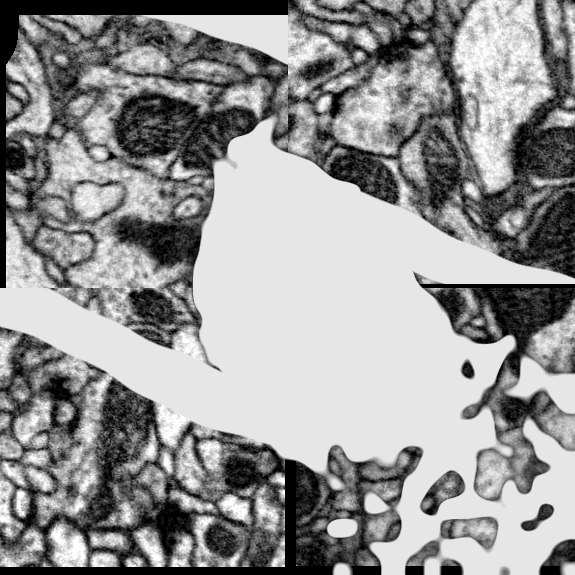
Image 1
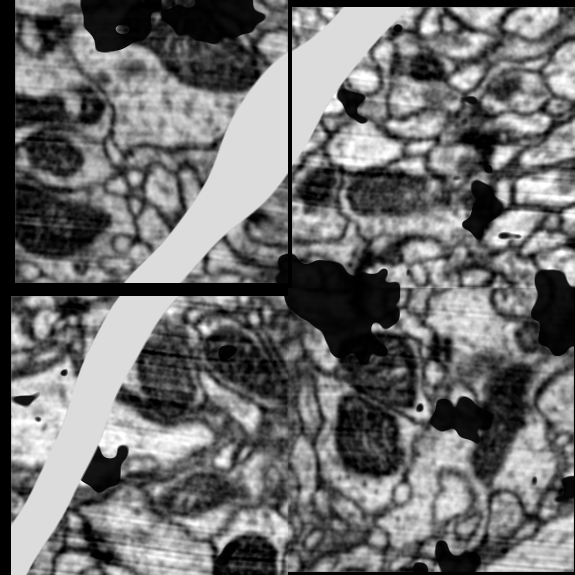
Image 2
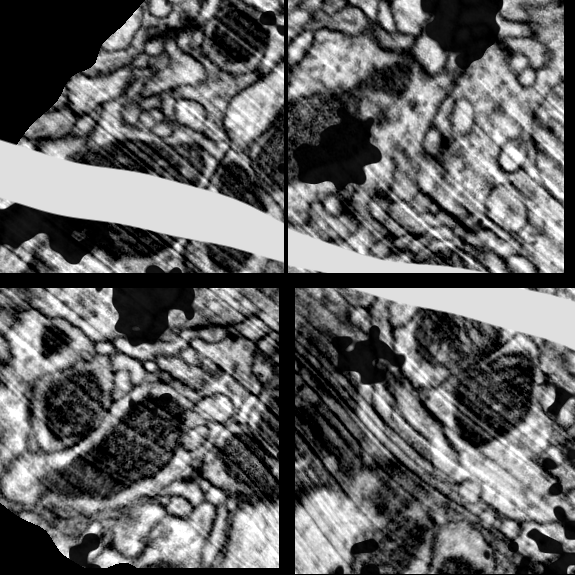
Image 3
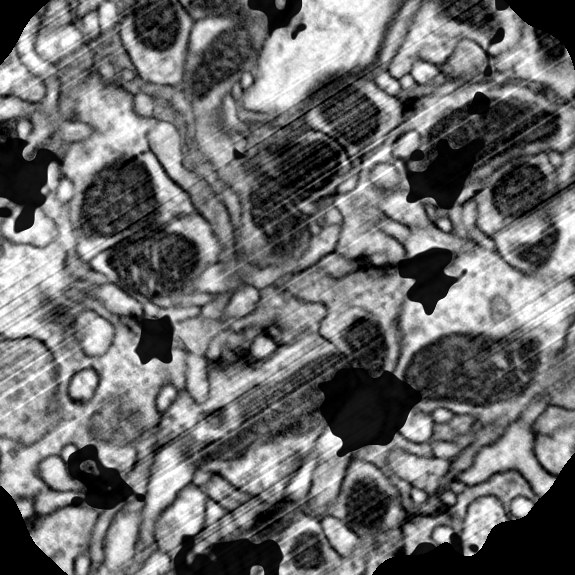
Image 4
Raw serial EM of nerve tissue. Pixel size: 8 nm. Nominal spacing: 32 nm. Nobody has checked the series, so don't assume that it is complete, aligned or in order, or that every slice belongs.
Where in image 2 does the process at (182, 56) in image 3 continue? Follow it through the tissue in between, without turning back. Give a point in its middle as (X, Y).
(362, 74)

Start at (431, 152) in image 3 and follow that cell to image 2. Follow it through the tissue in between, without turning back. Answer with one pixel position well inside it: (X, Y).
(475, 277)

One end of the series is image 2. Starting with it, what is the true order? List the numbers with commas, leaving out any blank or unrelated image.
2, 1, 4, 3

